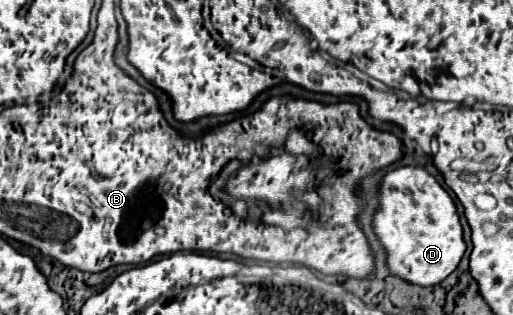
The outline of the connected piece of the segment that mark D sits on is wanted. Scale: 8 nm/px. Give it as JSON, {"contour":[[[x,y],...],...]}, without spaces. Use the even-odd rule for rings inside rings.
{"contour":[[[403,165],[395,167],[393,171],[385,173],[383,179],[379,181],[379,191],[377,191],[377,211],[373,213],[373,233],[377,235],[381,247],[385,249],[387,255],[387,269],[391,277],[403,279],[411,285],[421,285],[421,287],[433,287],[441,283],[449,273],[453,273],[465,253],[465,241],[463,241],[463,229],[459,223],[459,215],[455,209],[453,199],[449,193],[421,167],[413,165]]]}

